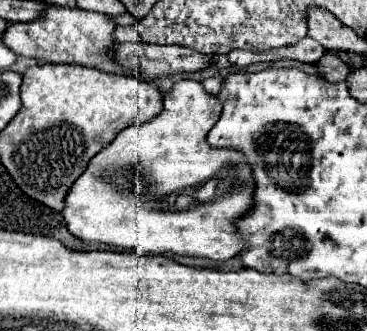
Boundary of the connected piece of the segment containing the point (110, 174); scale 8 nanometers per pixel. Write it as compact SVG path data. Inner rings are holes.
M178 80L170 92L162 98L162 112L142 124L134 124L126 130L122 130L112 144L108 144L102 152L98 152L90 162L86 172L74 182L70 188L70 194L66 196L66 210L62 212L66 218L66 224L70 232L84 240L84 242L102 242L118 248L130 248L138 254L164 254L172 252L178 256L198 256L198 258L210 258L210 260L230 260L244 252L250 244L238 234L236 220L246 216L254 206L254 188L256 182L252 178L250 162L244 154L240 154L234 148L212 148L206 142L206 136L210 128L218 122L222 114L222 102L218 96L204 90L200 82L194 80ZM226 166L228 172L232 168L242 172L242 180L238 180L236 188L242 190L216 190L216 196L212 202L206 204L186 204L186 206L174 206L170 200L174 200L176 194L188 190L188 188L200 188L208 180L214 180L222 186L226 178Z

